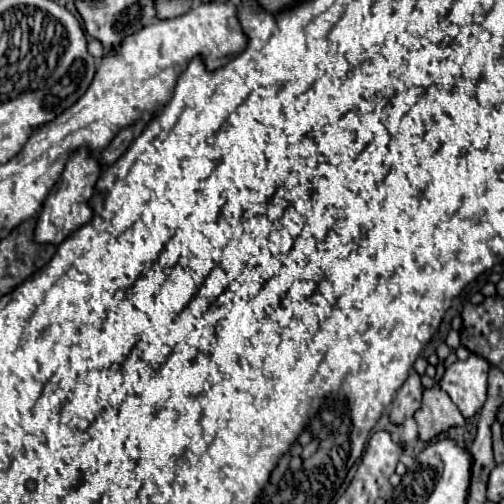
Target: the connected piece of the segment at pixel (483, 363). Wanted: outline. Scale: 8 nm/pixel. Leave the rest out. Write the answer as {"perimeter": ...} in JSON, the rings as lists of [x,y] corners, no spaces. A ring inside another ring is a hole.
{"perimeter":[[[470,353],[466,361],[452,363],[440,381],[440,387],[450,395],[452,403],[466,419],[474,417],[486,401],[488,369],[490,363],[486,359]]]}

